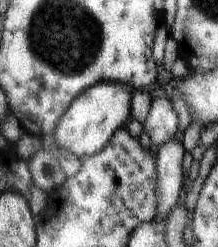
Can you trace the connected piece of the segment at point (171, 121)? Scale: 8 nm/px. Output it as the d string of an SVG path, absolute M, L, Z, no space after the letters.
M166 98L151 99L150 114L142 123L143 132L150 136L151 142L160 147L172 140L178 129L178 116Z

